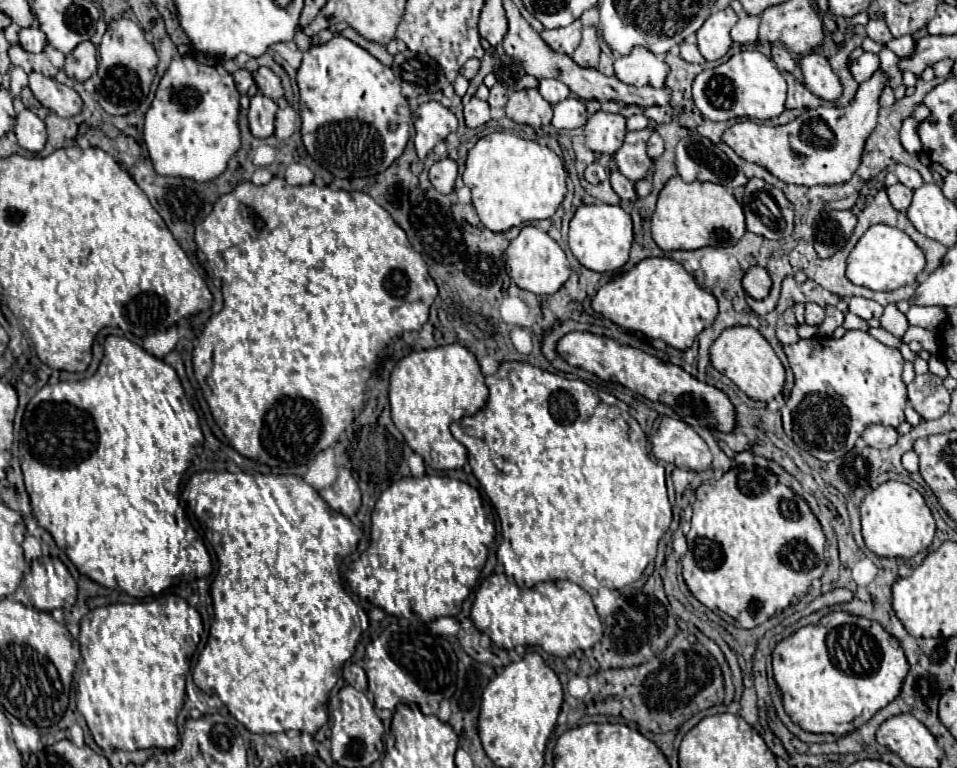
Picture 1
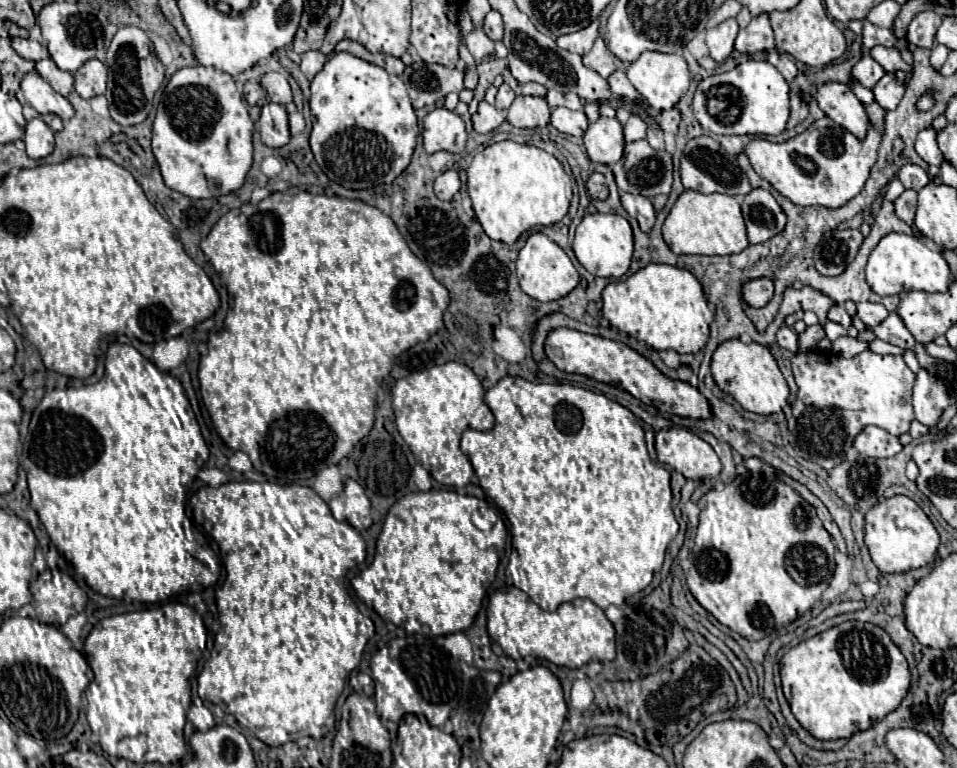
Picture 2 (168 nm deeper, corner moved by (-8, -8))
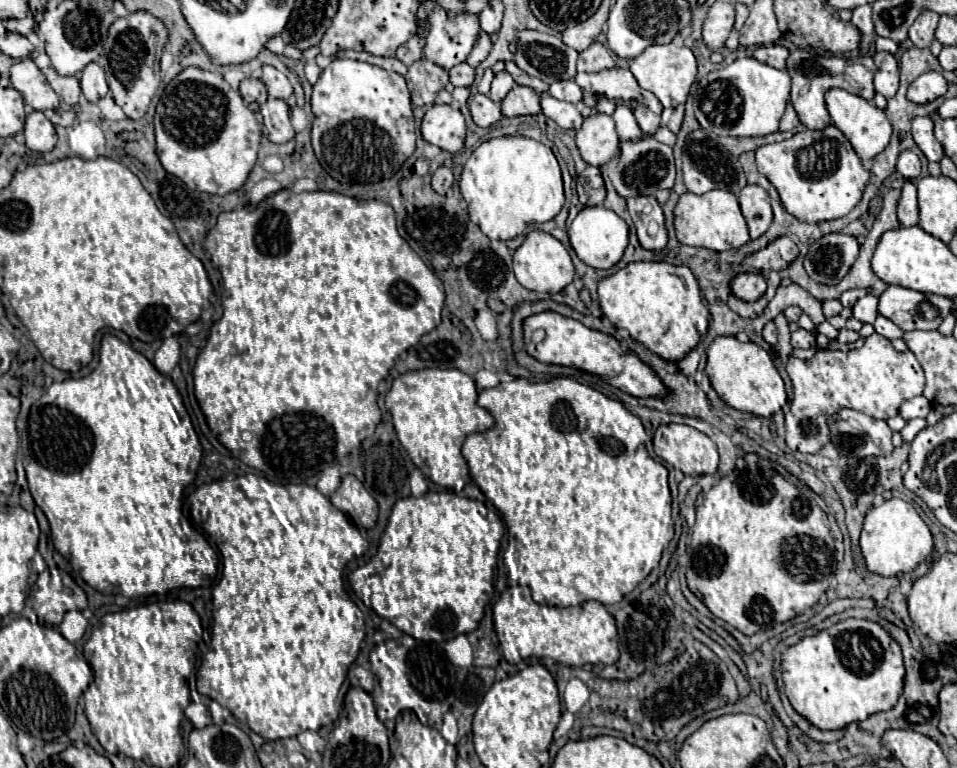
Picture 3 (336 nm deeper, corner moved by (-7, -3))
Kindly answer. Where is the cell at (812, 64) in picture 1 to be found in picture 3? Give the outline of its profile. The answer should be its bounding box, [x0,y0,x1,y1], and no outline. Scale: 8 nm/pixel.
[825,88,891,162]

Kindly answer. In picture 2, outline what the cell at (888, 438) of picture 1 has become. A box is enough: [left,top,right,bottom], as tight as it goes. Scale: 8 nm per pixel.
[854,425,902,457]

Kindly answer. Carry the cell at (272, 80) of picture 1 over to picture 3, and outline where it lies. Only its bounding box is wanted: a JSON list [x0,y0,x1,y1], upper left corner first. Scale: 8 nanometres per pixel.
[261,66,293,100]

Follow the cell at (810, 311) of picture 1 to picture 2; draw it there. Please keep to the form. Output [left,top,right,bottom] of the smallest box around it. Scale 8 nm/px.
[800,323,826,351]

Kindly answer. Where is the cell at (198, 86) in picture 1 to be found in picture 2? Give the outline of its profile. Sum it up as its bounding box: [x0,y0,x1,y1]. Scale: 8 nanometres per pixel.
[152,65,252,197]

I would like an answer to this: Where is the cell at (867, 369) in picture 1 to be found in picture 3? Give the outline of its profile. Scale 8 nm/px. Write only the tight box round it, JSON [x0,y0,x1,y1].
[785,334,925,454]

